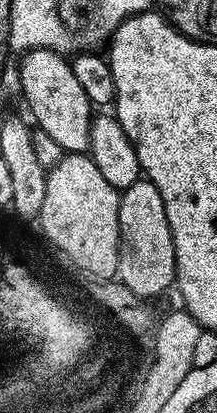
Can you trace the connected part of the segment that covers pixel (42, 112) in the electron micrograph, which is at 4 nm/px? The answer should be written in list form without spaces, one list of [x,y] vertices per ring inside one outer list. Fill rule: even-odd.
[[[32,49],[21,54],[17,62],[19,79],[22,84],[21,100],[26,100],[30,113],[34,116],[33,124],[39,129],[48,131],[56,143],[60,143],[63,151],[69,153],[86,153],[90,148],[90,122],[92,120],[92,104],[80,87],[79,80],[73,74],[71,62],[61,52],[54,49]]]

